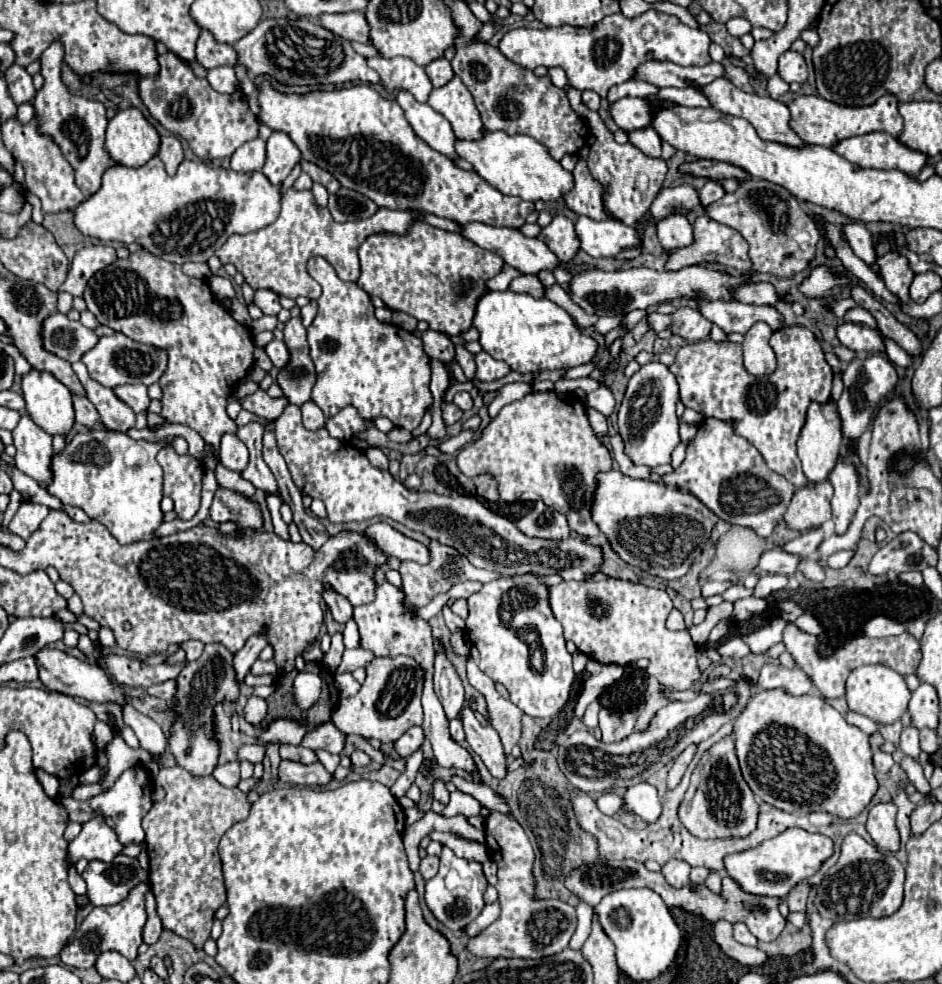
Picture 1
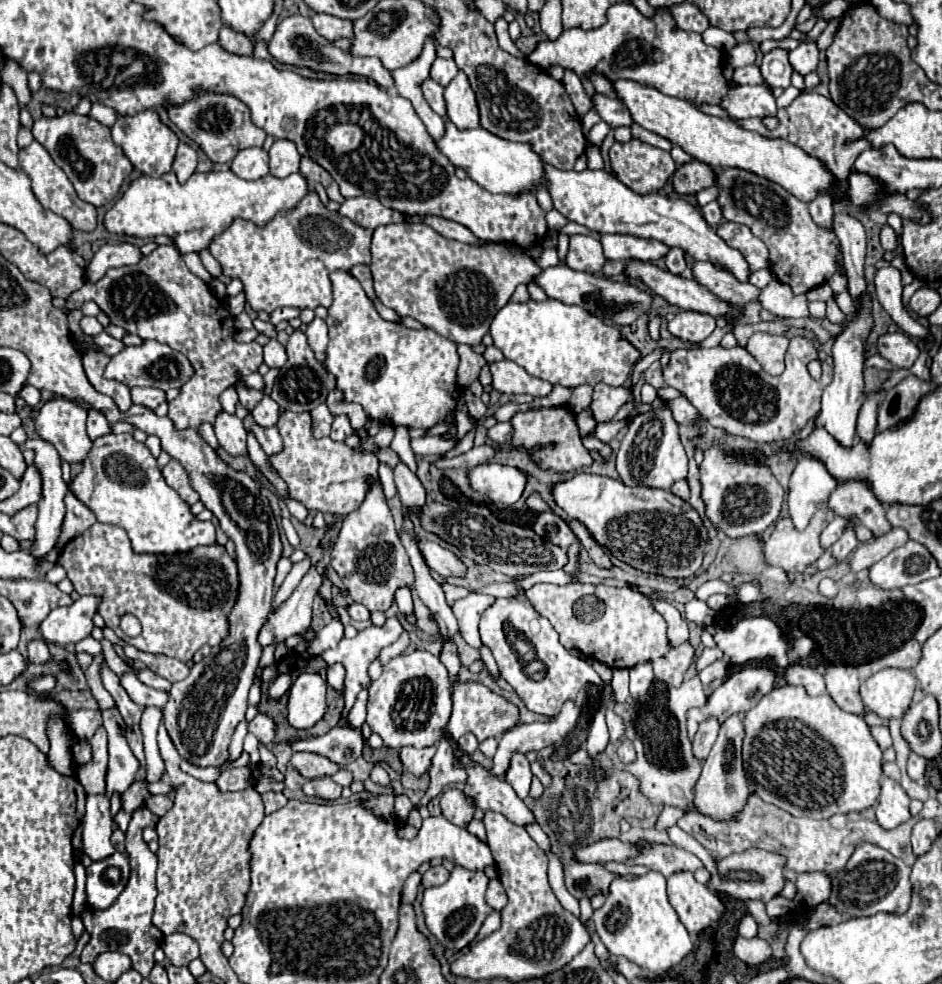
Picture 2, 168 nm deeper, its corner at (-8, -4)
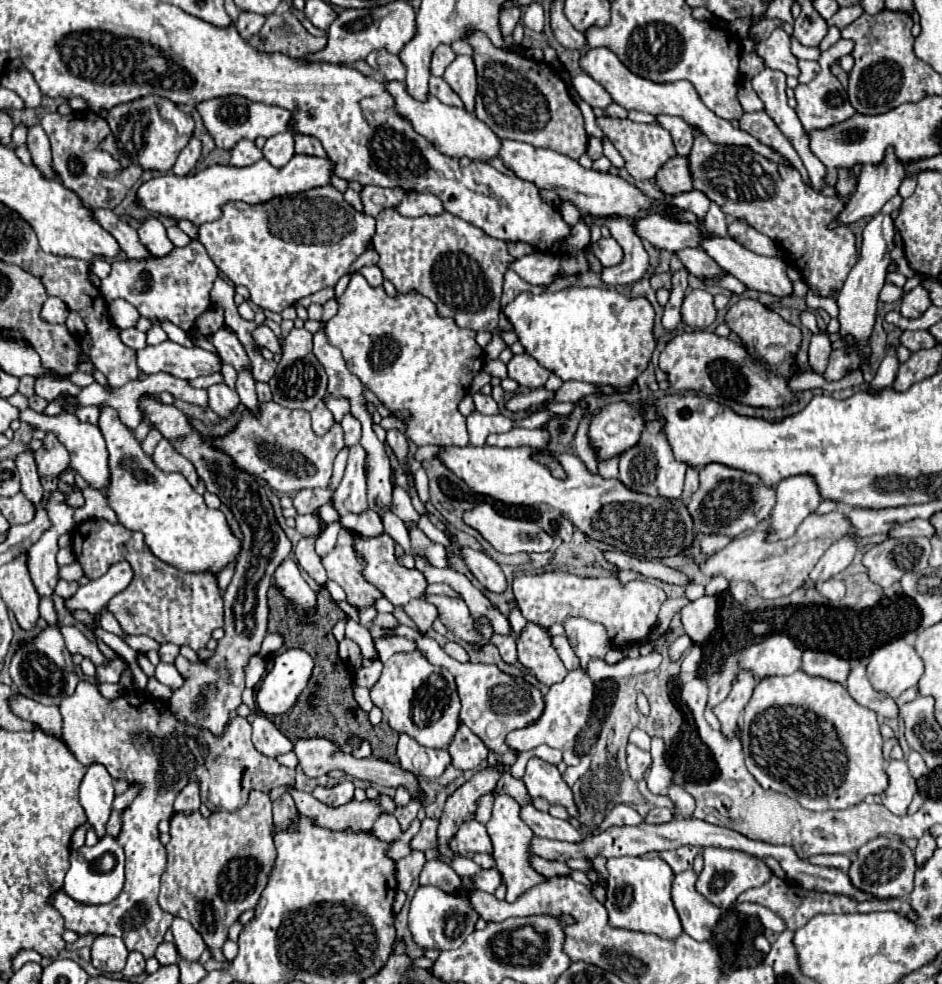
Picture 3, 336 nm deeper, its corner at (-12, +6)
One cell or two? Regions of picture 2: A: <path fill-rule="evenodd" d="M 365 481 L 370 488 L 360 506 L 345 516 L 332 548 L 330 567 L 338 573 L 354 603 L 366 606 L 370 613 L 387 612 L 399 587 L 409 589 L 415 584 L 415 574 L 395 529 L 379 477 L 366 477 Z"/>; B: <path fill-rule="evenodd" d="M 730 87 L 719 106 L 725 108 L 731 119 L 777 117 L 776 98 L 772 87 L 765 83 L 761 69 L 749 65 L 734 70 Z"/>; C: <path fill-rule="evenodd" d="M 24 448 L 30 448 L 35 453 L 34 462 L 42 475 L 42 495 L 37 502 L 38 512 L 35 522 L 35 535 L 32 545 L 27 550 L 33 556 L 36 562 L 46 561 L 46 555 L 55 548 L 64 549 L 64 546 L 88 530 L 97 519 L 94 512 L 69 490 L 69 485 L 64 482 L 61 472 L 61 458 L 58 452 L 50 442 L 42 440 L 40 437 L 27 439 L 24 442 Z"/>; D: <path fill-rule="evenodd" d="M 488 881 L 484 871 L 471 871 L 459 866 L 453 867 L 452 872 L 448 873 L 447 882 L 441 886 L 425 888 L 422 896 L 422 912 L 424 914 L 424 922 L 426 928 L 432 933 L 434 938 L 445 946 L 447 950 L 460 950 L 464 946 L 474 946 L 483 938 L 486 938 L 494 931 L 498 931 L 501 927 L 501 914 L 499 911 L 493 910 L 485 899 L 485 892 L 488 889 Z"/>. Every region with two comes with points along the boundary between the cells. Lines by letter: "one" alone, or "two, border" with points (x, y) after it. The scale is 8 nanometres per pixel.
A: one
B: two, border (764, 83), (747, 84), (731, 85)
C: two, border (68, 489), (63, 496), (65, 515), (60, 526), (56, 546)
D: two, border (493, 911), (483, 920), (479, 930), (469, 944)

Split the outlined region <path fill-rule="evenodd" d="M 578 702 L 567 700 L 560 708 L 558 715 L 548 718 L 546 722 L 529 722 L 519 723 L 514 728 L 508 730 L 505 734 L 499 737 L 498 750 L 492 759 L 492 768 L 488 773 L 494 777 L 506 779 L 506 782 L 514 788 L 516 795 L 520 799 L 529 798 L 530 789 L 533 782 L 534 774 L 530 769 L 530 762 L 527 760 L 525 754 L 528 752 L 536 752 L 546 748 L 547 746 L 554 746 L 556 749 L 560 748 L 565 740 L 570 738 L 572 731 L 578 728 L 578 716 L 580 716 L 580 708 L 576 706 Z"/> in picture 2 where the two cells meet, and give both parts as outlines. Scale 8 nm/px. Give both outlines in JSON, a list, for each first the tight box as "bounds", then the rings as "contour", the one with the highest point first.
[{"bounds":[488,700,580,779],"contour":[[[567,700],[560,708],[558,715],[548,718],[546,722],[529,722],[529,723],[519,723],[514,728],[508,730],[505,734],[499,737],[498,750],[494,754],[492,759],[492,768],[488,770],[488,773],[494,777],[505,779],[506,771],[510,766],[512,755],[516,753],[528,754],[528,752],[536,752],[546,748],[547,746],[554,746],[556,749],[560,748],[565,740],[570,738],[572,731],[578,728],[578,716],[580,716],[580,708],[576,706],[578,702]]]},{"bounds":[505,754,534,799],"contour":[[[525,754],[512,755],[510,766],[505,774],[505,779],[516,791],[520,799],[529,798],[534,774],[530,769],[530,762]]]}]

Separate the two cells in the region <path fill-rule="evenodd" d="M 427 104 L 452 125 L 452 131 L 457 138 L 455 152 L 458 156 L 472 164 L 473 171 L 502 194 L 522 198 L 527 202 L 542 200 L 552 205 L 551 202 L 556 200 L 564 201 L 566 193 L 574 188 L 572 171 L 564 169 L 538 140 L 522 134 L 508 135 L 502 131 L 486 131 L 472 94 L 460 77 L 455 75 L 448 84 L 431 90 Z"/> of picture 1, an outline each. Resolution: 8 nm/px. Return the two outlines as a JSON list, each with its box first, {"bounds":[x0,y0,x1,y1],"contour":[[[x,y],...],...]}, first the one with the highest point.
[{"bounds":[427,75,486,140],"contour":[[[455,75],[448,84],[431,90],[427,104],[450,122],[457,140],[480,140],[486,134],[480,111],[476,109],[472,94],[466,89],[460,77]]]},{"bounds":[455,131,575,202],"contour":[[[486,131],[480,140],[456,140],[455,152],[473,166],[473,171],[482,176],[486,183],[500,190],[502,194],[536,202],[564,201],[564,196],[575,186],[572,171],[564,169],[558,160],[552,158],[548,148],[522,134],[508,135],[502,131]]]}]

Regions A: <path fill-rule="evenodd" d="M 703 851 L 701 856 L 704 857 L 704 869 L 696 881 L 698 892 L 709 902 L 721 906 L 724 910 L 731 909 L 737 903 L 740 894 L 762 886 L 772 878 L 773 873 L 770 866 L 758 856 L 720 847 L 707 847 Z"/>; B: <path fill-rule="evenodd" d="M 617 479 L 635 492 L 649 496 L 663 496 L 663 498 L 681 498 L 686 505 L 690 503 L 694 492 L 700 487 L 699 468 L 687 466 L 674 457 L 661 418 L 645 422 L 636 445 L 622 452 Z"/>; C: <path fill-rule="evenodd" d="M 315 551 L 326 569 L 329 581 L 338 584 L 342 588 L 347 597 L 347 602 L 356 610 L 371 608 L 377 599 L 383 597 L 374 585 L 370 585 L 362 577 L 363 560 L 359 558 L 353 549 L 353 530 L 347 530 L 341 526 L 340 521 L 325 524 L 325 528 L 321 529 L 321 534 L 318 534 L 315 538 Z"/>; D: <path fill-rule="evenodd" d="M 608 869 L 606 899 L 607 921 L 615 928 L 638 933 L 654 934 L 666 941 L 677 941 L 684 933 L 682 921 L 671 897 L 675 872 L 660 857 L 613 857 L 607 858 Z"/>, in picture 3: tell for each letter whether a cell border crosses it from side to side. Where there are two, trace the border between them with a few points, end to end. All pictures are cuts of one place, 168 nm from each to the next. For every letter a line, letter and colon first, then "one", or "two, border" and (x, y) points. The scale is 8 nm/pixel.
A: one
B: two, border (689, 466), (684, 472), (681, 497)
C: two, border (343, 527), (338, 532), (334, 547), (321, 559)
D: one

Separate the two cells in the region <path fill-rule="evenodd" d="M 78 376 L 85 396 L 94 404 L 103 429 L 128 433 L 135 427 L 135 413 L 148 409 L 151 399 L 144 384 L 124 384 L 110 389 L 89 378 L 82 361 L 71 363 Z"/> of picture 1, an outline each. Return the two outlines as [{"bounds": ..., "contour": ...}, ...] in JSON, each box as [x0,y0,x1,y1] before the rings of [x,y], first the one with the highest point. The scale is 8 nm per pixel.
[{"bounds":[71,361,135,434],"contour":[[[82,361],[73,362],[71,365],[84,387],[85,396],[96,407],[103,429],[126,434],[135,427],[135,412],[114,394],[113,389],[89,378]]]},{"bounds":[113,384,151,413],"contour":[[[124,384],[116,386],[113,391],[135,413],[147,410],[150,405],[151,399],[144,384]]]}]

